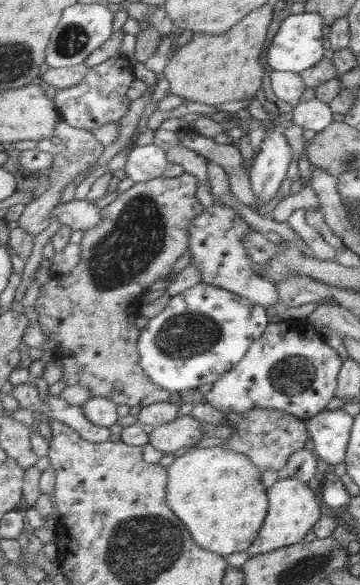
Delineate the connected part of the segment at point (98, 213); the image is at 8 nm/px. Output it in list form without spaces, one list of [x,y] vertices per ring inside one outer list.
[[[75,197],[71,202],[59,204],[53,211],[53,218],[59,218],[65,226],[71,226],[74,230],[86,231],[98,226],[103,221],[103,209],[88,200],[80,200]]]

